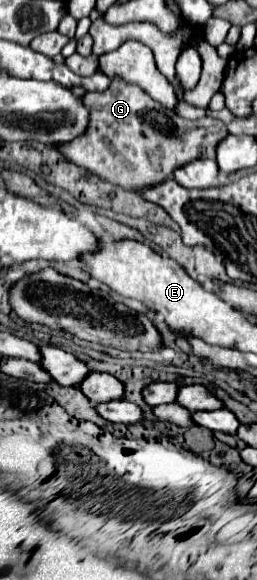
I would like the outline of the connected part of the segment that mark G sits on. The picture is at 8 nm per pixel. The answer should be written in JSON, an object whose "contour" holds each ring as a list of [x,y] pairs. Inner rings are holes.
{"contour":[[[113,77],[105,91],[87,93],[83,103],[91,111],[91,125],[87,133],[59,149],[67,159],[71,159],[71,163],[87,167],[101,179],[129,191],[161,183],[173,175],[175,167],[193,159],[215,159],[215,147],[219,139],[227,135],[223,121],[207,115],[197,121],[179,119],[173,111],[153,101],[139,85],[125,83],[119,77]]]}

